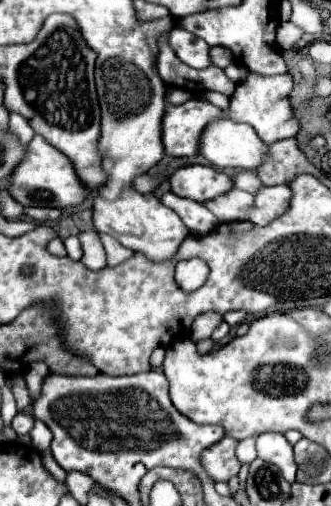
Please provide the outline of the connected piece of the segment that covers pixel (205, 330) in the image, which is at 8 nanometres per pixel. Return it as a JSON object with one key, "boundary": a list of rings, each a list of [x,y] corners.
{"boundary":[[[202,313],[194,319],[192,323],[192,335],[190,339],[196,343],[196,341],[202,341],[202,339],[208,339],[212,335],[212,331],[222,323],[222,315],[220,313]]]}

